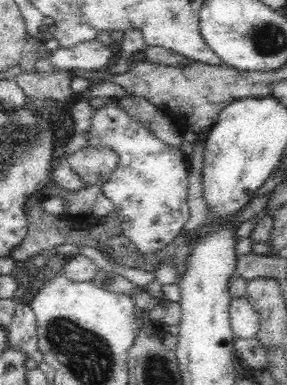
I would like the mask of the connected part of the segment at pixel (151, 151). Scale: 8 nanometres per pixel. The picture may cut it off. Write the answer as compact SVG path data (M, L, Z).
M115 98L93 110L87 133L88 145L109 147L119 153L119 162L101 191L114 203L123 234L143 254L161 250L177 240L189 218L187 151L161 142L146 124L139 124L116 104Z

